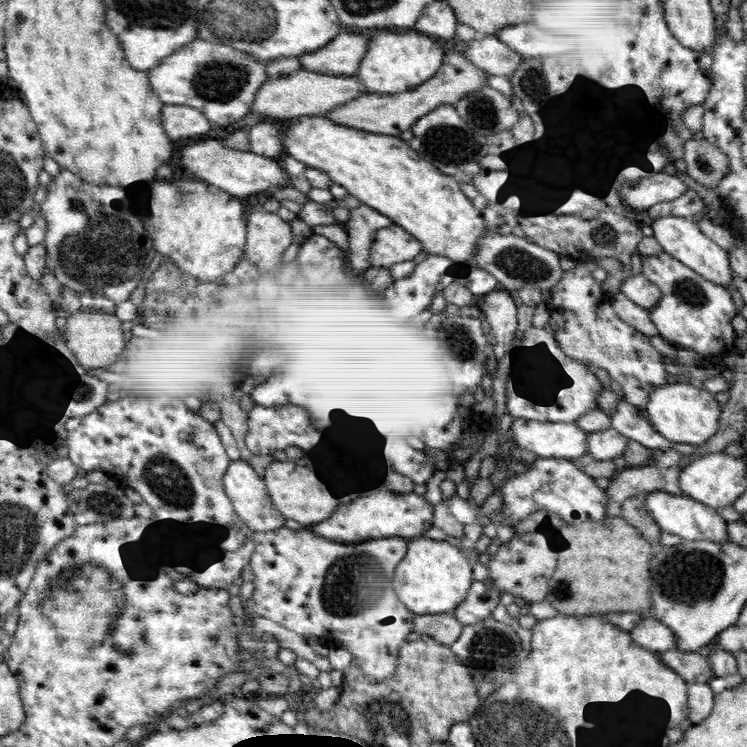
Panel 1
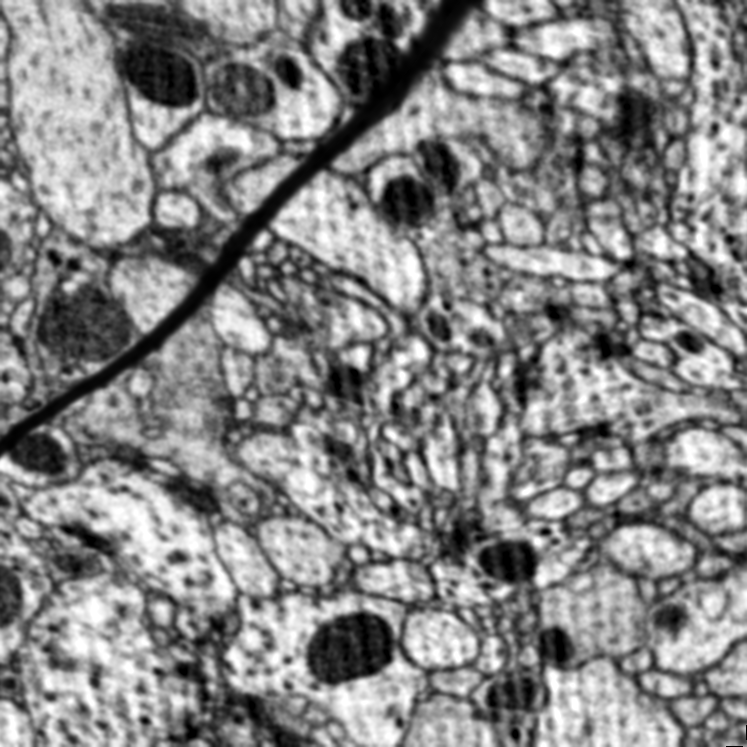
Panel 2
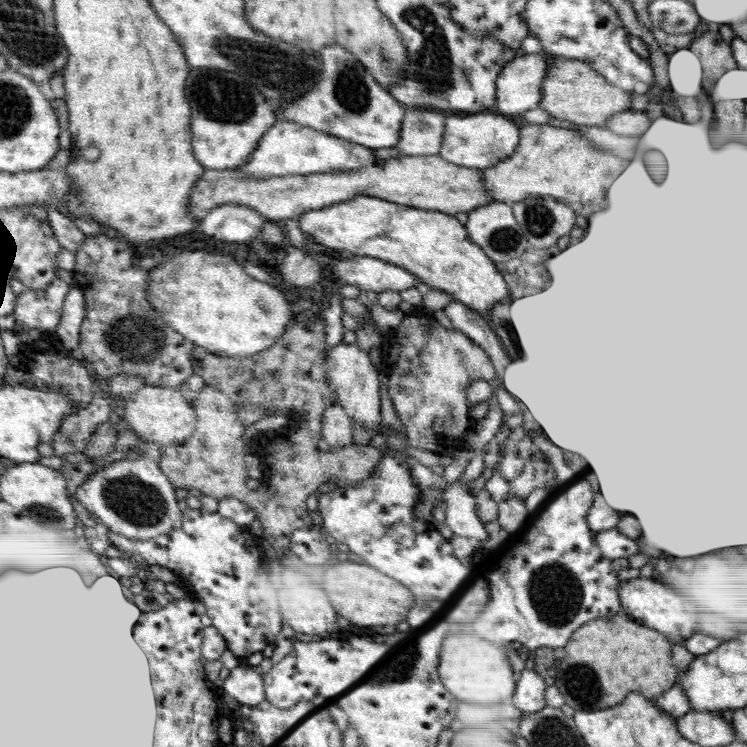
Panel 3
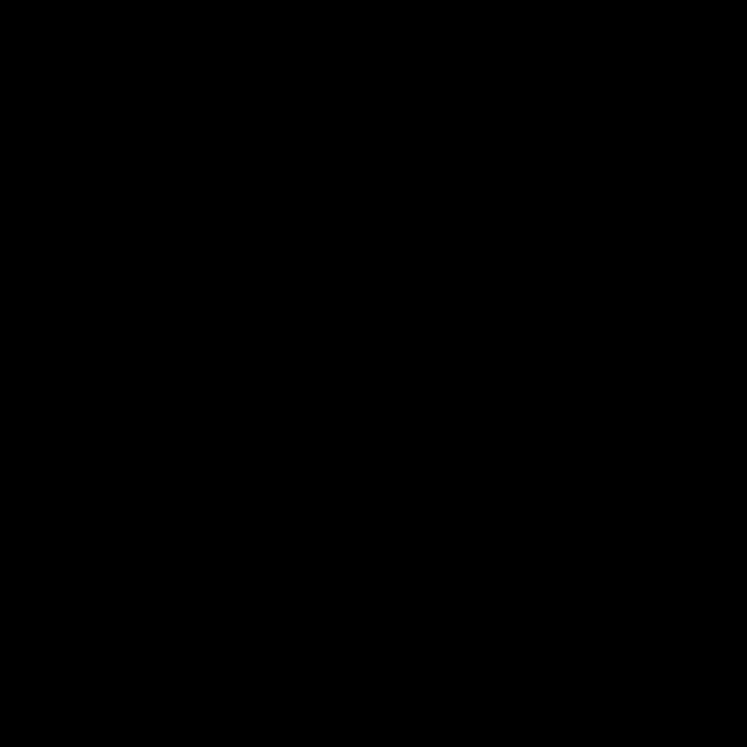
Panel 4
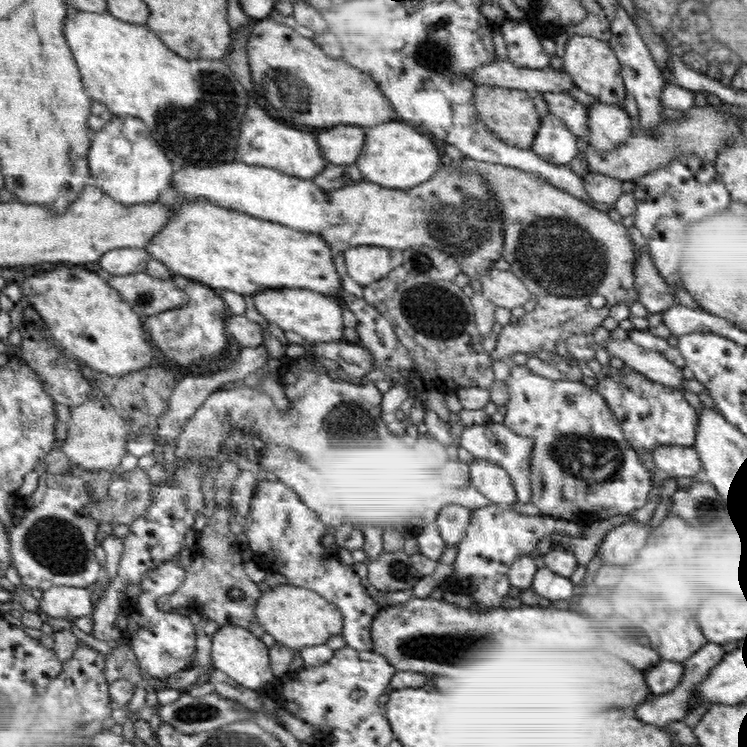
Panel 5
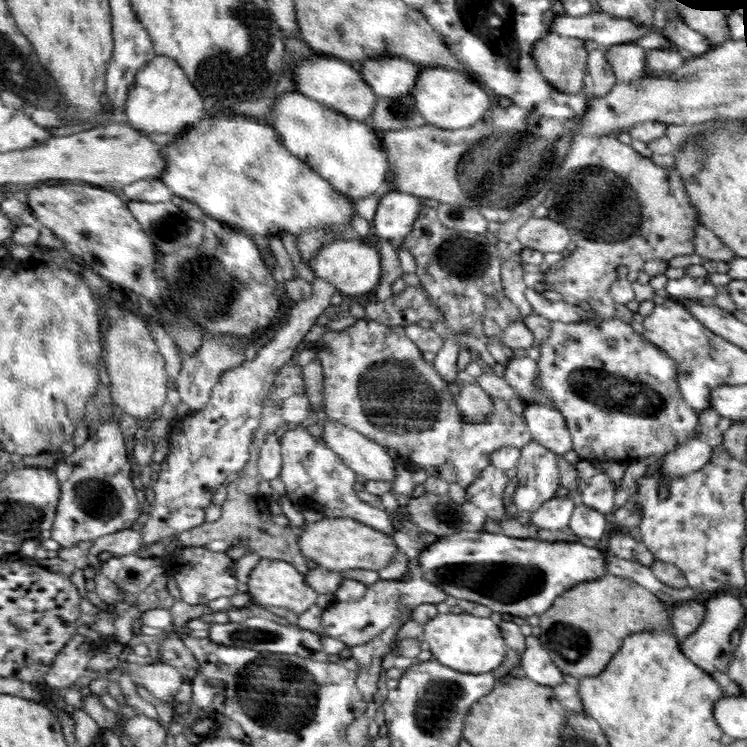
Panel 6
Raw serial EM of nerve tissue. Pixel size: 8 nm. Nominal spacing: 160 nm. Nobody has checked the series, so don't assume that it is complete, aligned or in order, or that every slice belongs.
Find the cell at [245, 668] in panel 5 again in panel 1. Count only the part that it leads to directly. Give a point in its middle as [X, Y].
[248, 488]

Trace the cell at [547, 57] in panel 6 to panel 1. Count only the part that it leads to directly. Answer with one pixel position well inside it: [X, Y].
[480, 0]

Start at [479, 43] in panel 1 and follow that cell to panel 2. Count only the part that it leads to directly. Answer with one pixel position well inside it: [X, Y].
[471, 78]

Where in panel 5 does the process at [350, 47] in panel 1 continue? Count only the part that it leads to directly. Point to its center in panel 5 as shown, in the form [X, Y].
[341, 146]

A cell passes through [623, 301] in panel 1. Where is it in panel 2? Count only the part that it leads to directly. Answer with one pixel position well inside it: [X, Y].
[660, 375]

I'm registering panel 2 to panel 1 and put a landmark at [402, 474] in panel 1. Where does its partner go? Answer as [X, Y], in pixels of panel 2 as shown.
[387, 546]

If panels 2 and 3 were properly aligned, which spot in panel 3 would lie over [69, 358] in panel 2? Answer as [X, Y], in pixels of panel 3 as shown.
[123, 370]

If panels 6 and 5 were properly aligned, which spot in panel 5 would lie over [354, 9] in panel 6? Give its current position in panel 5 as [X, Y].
[321, 79]

